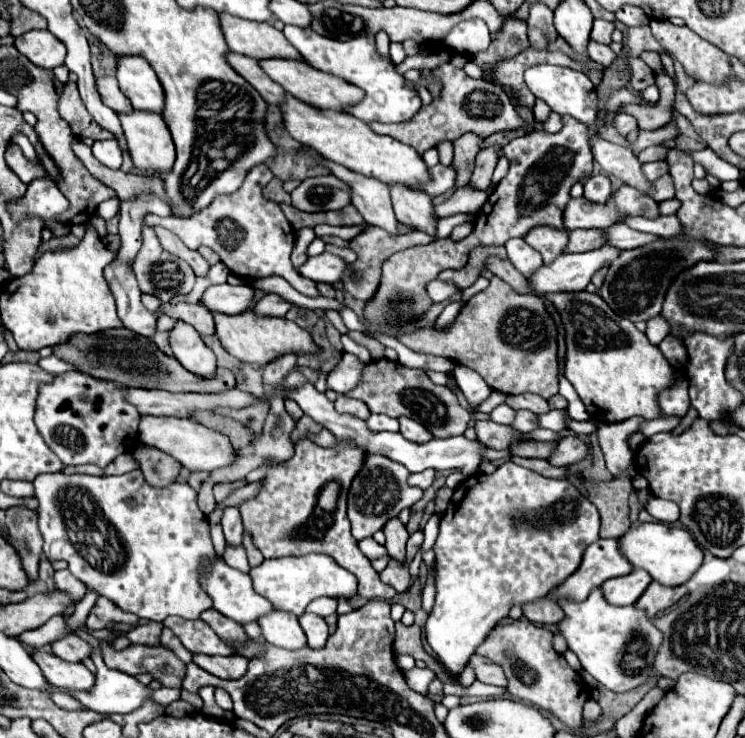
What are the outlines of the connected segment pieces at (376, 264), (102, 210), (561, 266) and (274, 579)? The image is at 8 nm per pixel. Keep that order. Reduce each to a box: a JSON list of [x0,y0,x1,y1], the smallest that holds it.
[[343,225,403,301],[97,197,121,221],[529,245,621,295],[249,555,357,615]]

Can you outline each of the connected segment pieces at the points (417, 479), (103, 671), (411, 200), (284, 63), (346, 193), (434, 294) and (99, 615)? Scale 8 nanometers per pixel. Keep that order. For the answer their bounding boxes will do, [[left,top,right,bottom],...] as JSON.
[[409,469,435,489],[55,629,179,715],[391,187,439,237],[261,59,363,111],[293,173,351,213],[427,279,461,303],[87,597,139,631]]

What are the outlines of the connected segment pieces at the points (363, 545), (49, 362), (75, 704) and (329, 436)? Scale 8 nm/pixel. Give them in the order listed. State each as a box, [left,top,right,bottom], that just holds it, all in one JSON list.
[[359,537,387,559],[39,355,75,375],[51,693,84,710],[309,429,337,447]]

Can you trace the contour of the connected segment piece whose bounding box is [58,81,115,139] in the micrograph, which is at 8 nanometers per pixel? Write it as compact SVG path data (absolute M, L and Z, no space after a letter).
M67 81L63 87L58 103L58 111L61 117L69 123L75 137L85 139L113 139L115 135L103 127L99 127L93 117L87 113L83 101L77 91L77 85L73 81Z

